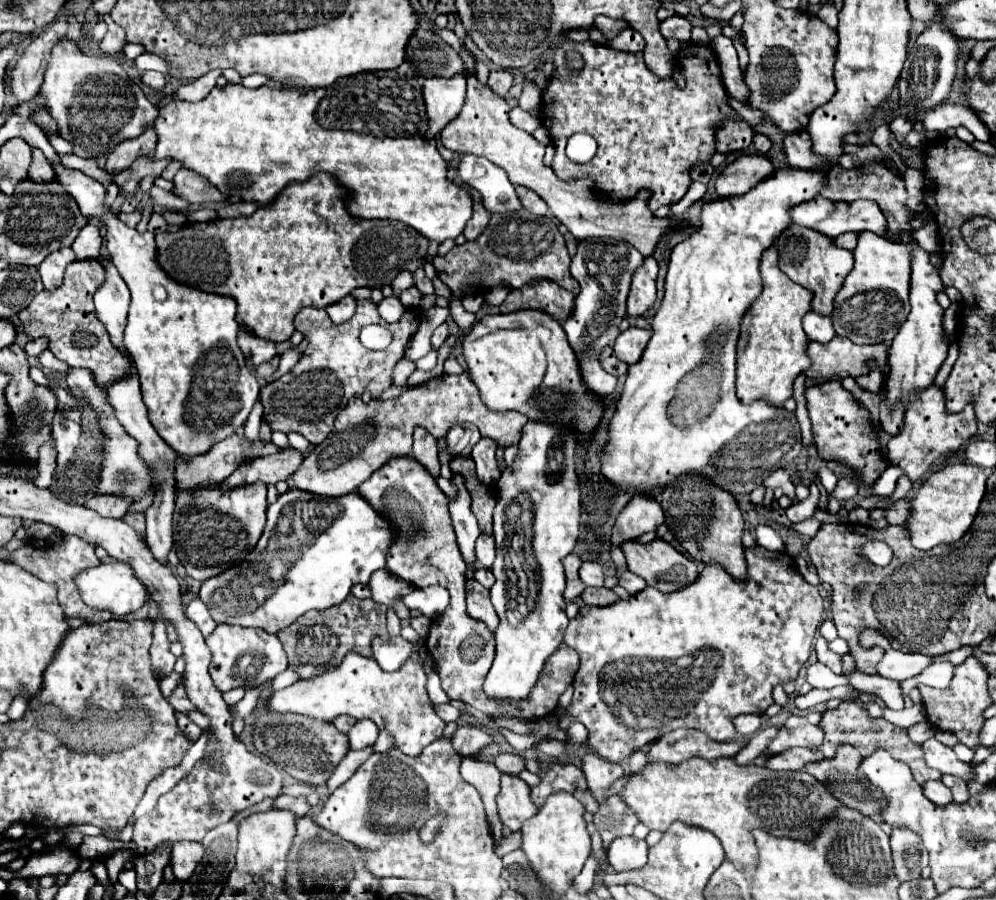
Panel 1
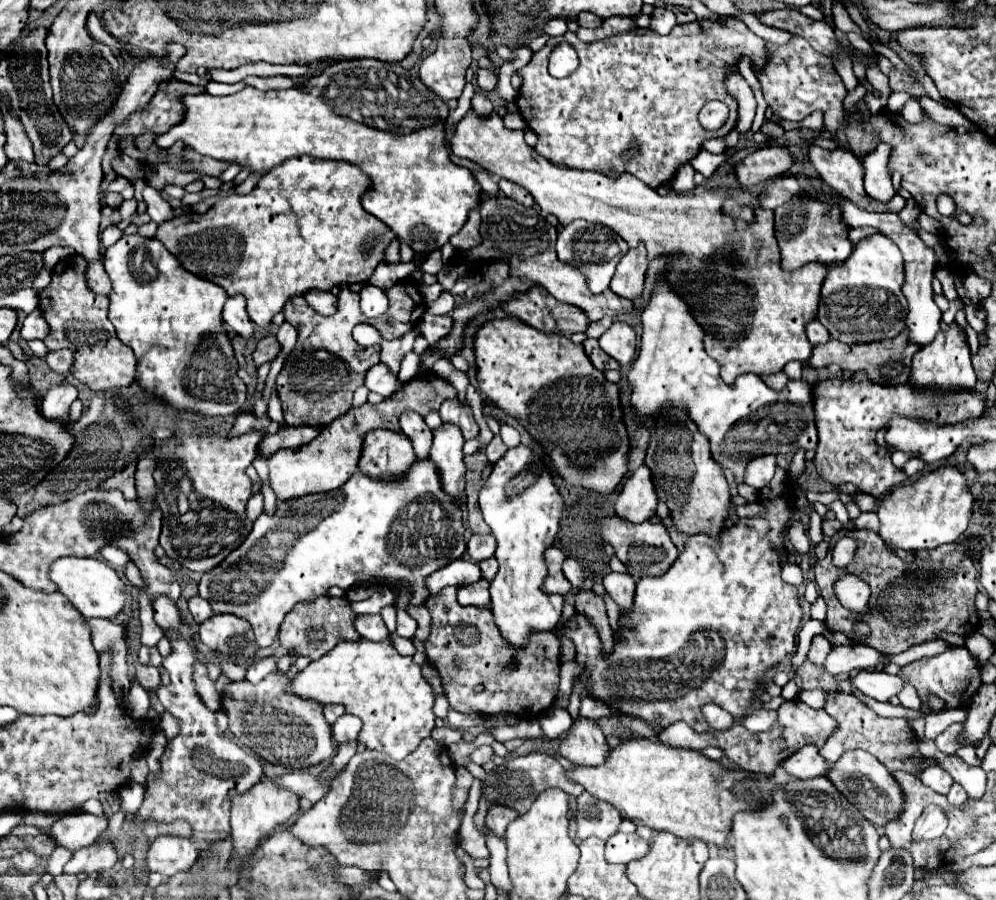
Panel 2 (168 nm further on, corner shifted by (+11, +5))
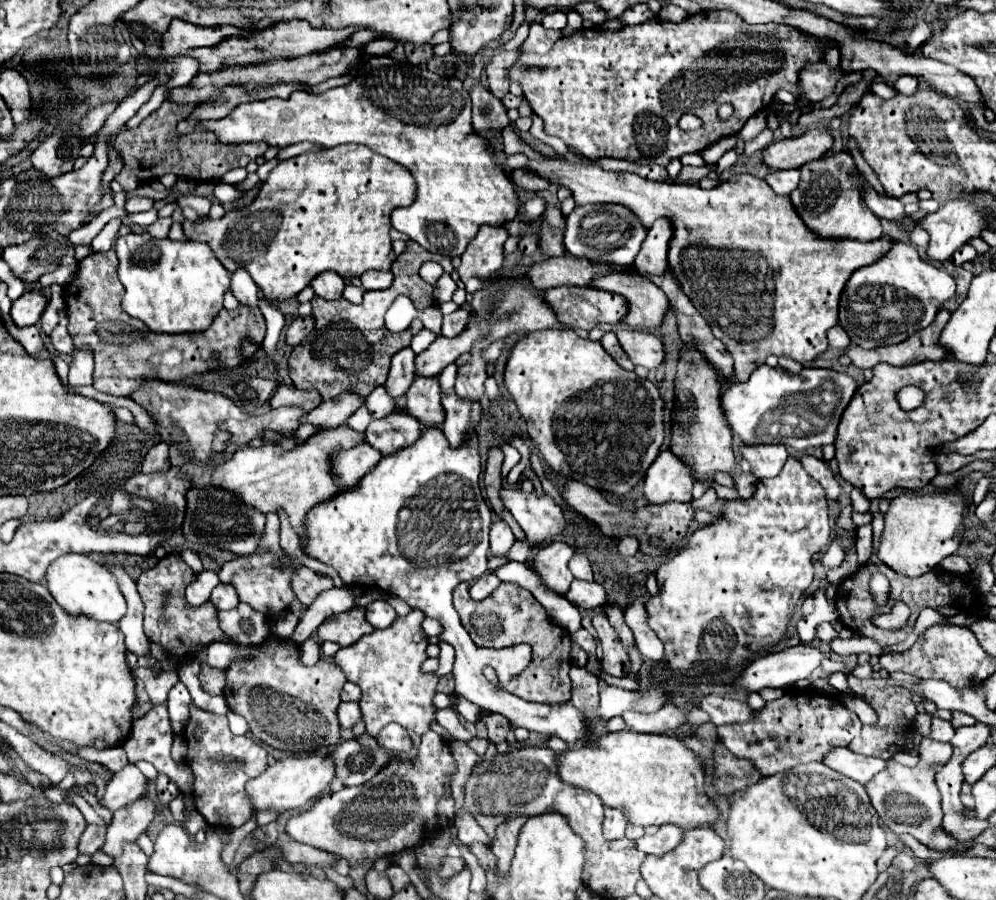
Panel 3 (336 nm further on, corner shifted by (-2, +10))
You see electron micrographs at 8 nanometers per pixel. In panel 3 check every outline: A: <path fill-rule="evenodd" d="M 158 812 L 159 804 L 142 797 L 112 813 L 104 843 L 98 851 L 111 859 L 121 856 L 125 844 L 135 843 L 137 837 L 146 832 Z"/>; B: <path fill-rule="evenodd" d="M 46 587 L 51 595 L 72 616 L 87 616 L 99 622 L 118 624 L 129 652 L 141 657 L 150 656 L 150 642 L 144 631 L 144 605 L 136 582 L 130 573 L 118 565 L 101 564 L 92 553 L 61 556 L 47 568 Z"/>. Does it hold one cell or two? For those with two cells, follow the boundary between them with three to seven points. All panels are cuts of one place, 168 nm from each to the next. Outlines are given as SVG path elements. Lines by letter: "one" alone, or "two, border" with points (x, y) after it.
A: one
B: two, border (108, 565), (108, 569), (114, 575), (126, 604), (125, 613), (118, 620), (118, 623)

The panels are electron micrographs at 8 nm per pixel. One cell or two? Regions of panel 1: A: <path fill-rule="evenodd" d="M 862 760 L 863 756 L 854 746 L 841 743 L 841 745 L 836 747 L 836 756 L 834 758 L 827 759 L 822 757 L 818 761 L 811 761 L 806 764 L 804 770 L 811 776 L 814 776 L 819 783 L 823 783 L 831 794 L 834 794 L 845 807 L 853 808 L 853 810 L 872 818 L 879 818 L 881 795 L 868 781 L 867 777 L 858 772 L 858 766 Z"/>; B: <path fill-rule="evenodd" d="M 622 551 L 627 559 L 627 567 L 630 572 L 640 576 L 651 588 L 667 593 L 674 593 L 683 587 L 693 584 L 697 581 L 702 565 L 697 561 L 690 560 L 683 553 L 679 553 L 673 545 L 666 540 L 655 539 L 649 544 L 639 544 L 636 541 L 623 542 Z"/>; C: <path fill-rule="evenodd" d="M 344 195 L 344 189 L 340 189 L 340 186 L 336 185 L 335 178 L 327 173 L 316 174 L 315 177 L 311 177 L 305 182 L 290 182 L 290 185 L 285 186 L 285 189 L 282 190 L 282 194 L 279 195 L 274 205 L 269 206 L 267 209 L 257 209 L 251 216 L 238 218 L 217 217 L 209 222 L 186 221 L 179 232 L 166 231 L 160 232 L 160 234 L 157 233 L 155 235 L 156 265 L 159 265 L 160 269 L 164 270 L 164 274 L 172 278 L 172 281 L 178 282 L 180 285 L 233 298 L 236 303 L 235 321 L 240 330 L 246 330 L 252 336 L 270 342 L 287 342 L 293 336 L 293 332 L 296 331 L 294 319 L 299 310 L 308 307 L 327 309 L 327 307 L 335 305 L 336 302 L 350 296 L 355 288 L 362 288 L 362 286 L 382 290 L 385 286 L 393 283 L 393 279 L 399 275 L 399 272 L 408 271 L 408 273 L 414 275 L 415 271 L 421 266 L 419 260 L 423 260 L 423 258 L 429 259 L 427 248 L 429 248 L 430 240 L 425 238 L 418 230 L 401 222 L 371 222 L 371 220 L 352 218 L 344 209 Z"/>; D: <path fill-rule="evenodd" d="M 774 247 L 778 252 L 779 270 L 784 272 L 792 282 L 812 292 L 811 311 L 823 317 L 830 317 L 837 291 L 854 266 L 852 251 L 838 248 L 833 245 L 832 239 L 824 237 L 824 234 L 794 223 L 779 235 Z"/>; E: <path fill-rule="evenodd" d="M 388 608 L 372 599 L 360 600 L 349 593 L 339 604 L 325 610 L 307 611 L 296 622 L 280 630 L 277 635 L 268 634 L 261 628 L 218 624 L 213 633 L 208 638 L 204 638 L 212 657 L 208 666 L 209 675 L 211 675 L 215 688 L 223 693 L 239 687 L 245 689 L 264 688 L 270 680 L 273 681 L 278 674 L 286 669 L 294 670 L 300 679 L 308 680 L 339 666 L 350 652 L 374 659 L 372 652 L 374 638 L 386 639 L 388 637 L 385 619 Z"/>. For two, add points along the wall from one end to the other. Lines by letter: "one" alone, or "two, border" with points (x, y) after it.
A: one
B: one
C: one
D: one
E: two, border (276, 635), (285, 652), (288, 668)

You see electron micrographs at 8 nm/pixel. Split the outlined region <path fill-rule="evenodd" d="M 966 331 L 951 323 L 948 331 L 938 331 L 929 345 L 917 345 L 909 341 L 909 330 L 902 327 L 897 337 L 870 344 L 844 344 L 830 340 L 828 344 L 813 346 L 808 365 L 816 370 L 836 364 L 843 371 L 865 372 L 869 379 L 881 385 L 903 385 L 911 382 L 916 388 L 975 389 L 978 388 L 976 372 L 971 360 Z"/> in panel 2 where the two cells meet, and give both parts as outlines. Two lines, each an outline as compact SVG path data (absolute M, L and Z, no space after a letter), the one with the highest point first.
M951 323L948 331L938 331L935 339L929 345L921 346L921 349L912 356L911 372L908 382L916 388L931 389L975 389L978 388L976 372L971 360L970 345L966 331L957 325Z
M902 327L897 337L884 339L870 344L844 344L830 340L828 344L813 346L808 365L816 370L836 364L843 371L865 372L869 379L881 385L903 385L908 382L911 372L912 356L921 349L921 345L909 341L909 330Z

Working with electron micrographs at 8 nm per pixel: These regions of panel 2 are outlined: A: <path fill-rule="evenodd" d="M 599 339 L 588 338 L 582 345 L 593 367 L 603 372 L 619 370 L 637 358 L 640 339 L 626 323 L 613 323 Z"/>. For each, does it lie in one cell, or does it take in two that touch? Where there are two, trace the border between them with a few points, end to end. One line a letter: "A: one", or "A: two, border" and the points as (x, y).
A: two, border (598, 339), (599, 346), (620, 365)

